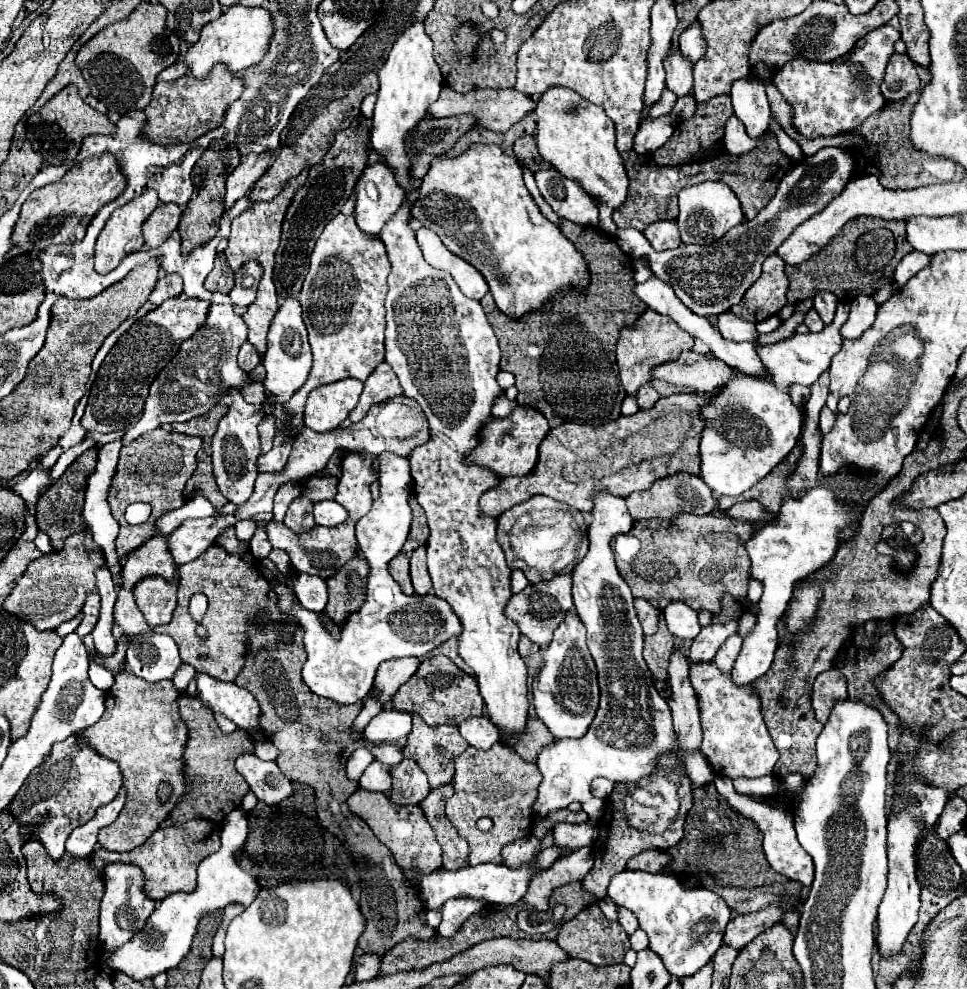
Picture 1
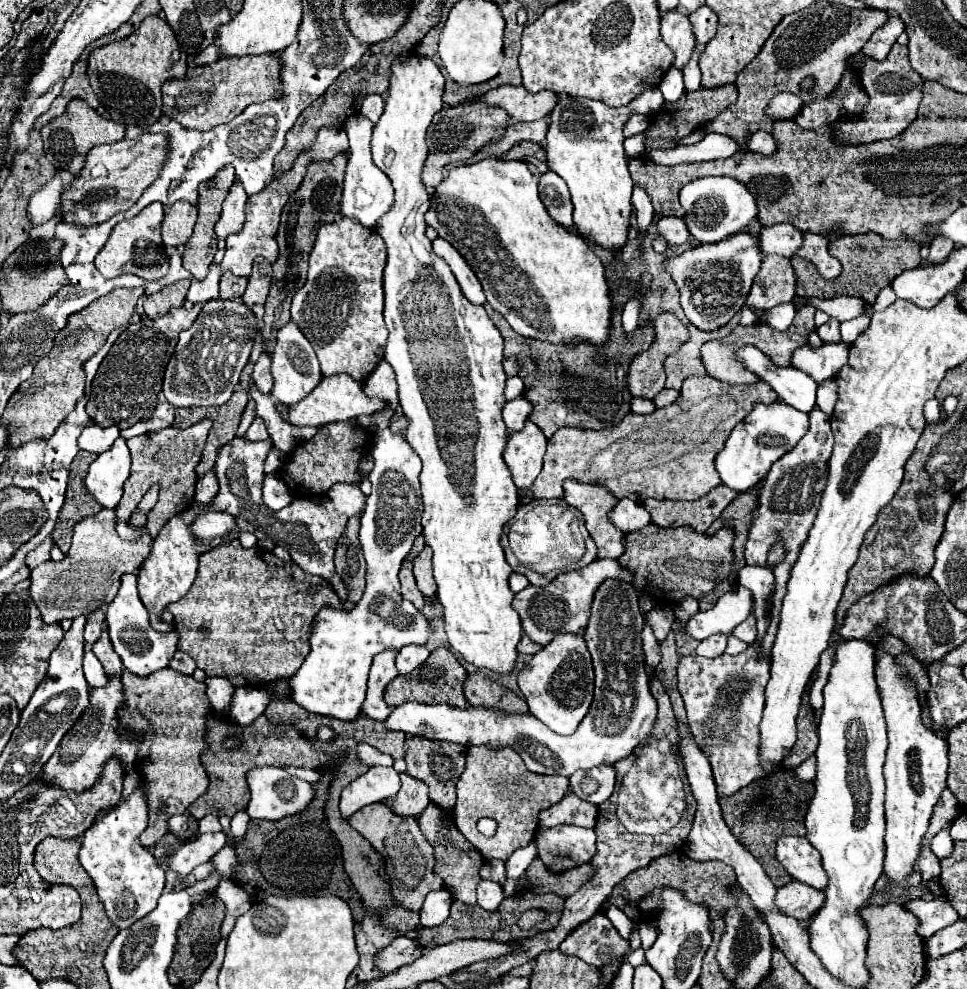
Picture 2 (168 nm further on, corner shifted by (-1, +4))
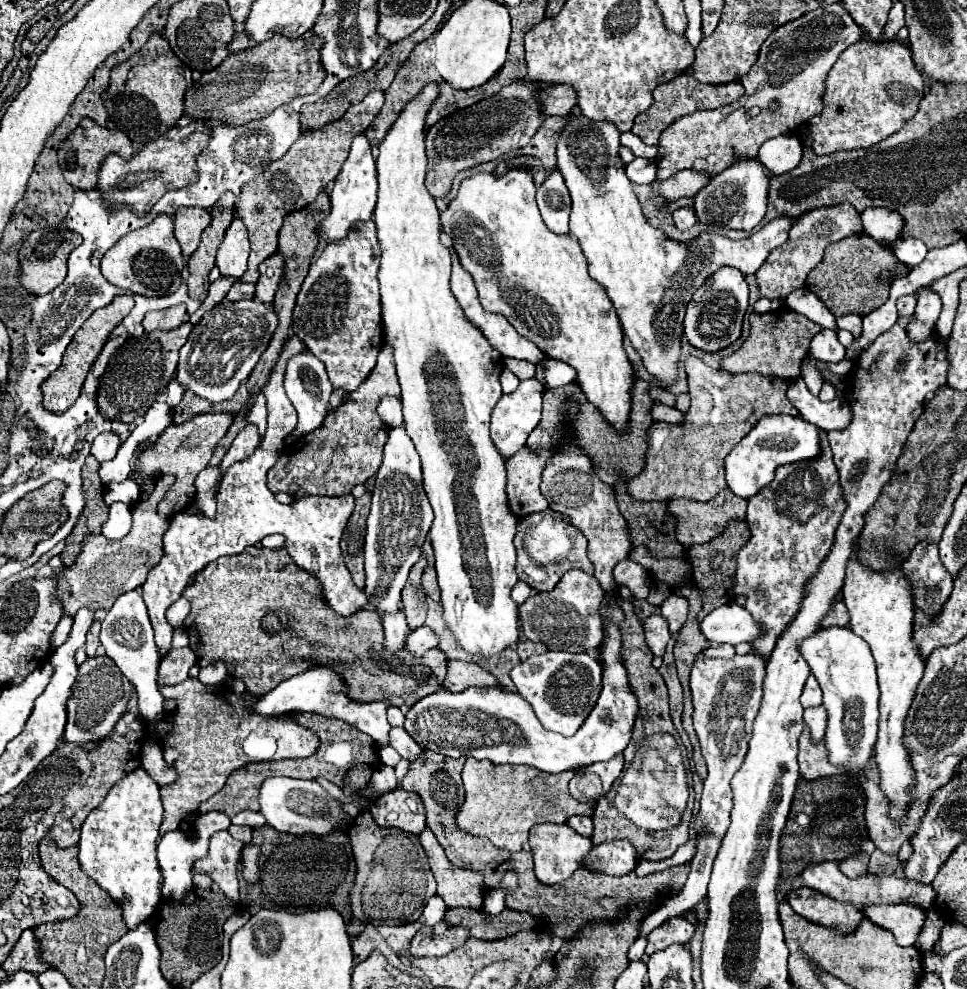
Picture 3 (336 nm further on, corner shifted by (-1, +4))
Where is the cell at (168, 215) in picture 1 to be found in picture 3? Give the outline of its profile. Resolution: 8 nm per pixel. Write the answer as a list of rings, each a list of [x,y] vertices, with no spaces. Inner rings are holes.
[[[185,207],[175,213],[175,237],[183,249],[183,255],[191,255],[199,243],[201,233],[209,227],[211,213],[203,207]]]

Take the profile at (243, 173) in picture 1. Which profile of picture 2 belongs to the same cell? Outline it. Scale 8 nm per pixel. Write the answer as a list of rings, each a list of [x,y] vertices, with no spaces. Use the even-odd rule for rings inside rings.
[[[237,179],[223,201],[223,211],[215,225],[215,233],[217,233],[219,241],[223,241],[233,231],[241,229],[241,223],[245,221],[245,201],[247,201],[245,189],[243,189],[241,181]]]

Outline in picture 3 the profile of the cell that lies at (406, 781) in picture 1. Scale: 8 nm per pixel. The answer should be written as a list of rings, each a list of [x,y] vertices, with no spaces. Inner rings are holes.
[[[389,791],[371,803],[371,815],[379,827],[397,827],[405,833],[421,835],[425,829],[425,809],[417,795],[401,791]]]

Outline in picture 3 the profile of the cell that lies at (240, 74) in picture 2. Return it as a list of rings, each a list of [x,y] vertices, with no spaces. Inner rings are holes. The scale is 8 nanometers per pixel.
[[[275,33],[263,43],[257,43],[237,55],[233,53],[217,69],[203,73],[203,77],[187,91],[185,115],[227,125],[243,125],[263,119],[273,109],[317,91],[325,79],[325,69],[319,55],[321,47],[323,39],[317,35],[309,35],[307,39],[287,39],[285,35]]]

